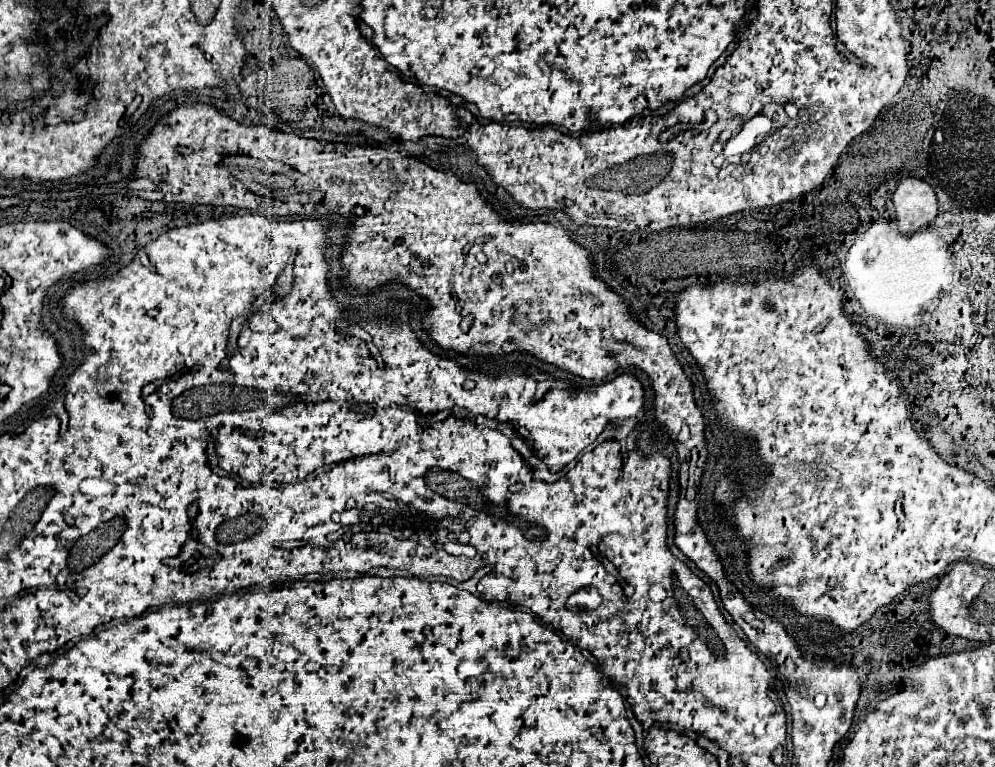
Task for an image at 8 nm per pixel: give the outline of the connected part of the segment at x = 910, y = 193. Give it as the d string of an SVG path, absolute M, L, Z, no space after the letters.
M906 177L898 183L892 203L896 209L896 223L902 233L914 233L928 225L934 221L938 211L934 189L914 177Z

